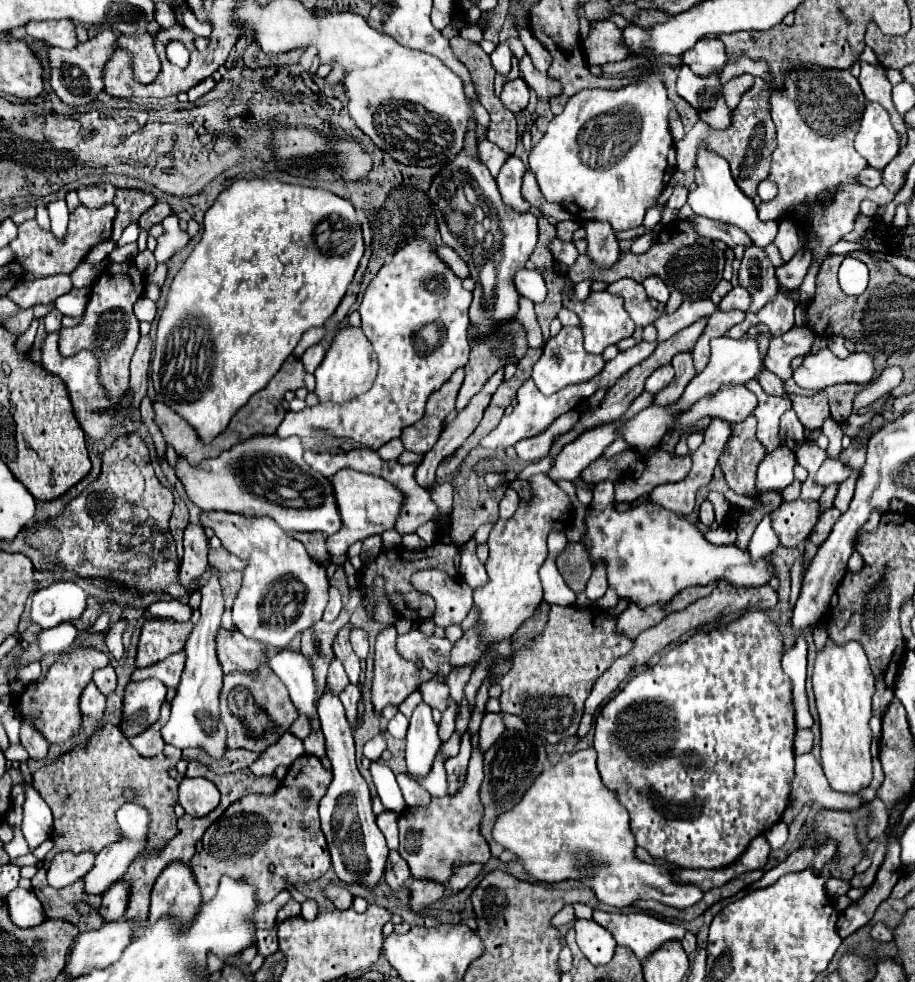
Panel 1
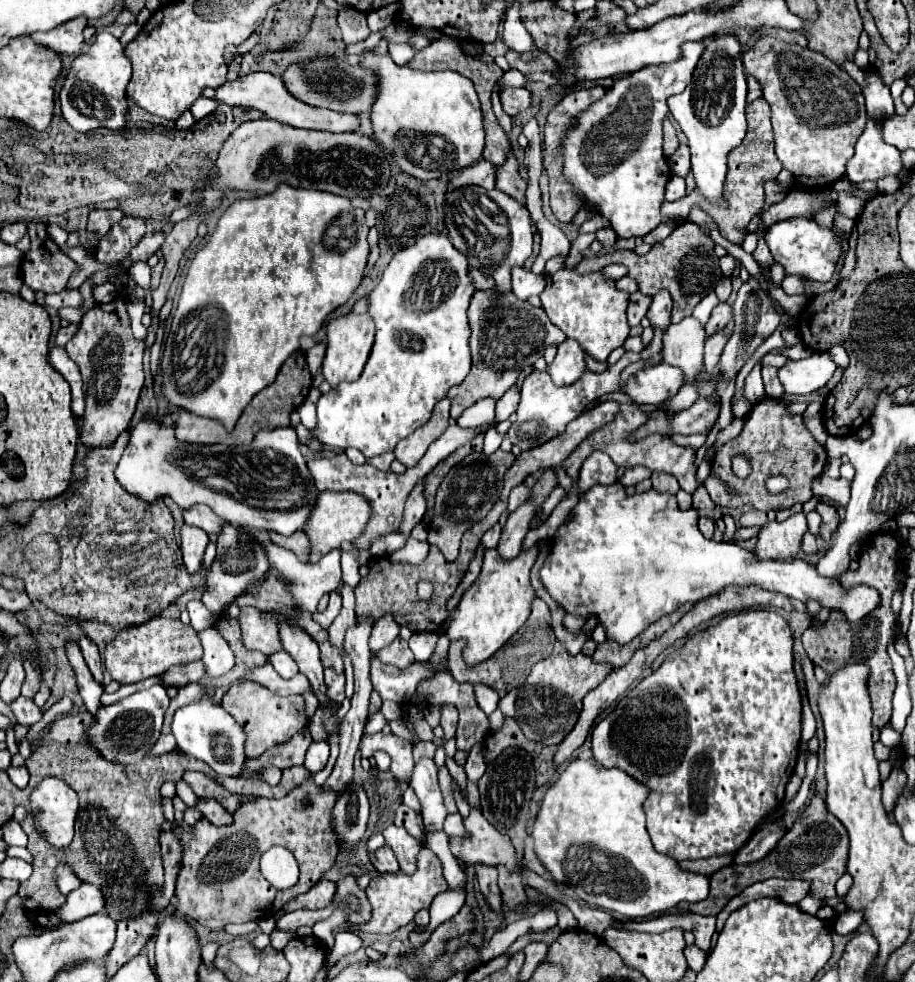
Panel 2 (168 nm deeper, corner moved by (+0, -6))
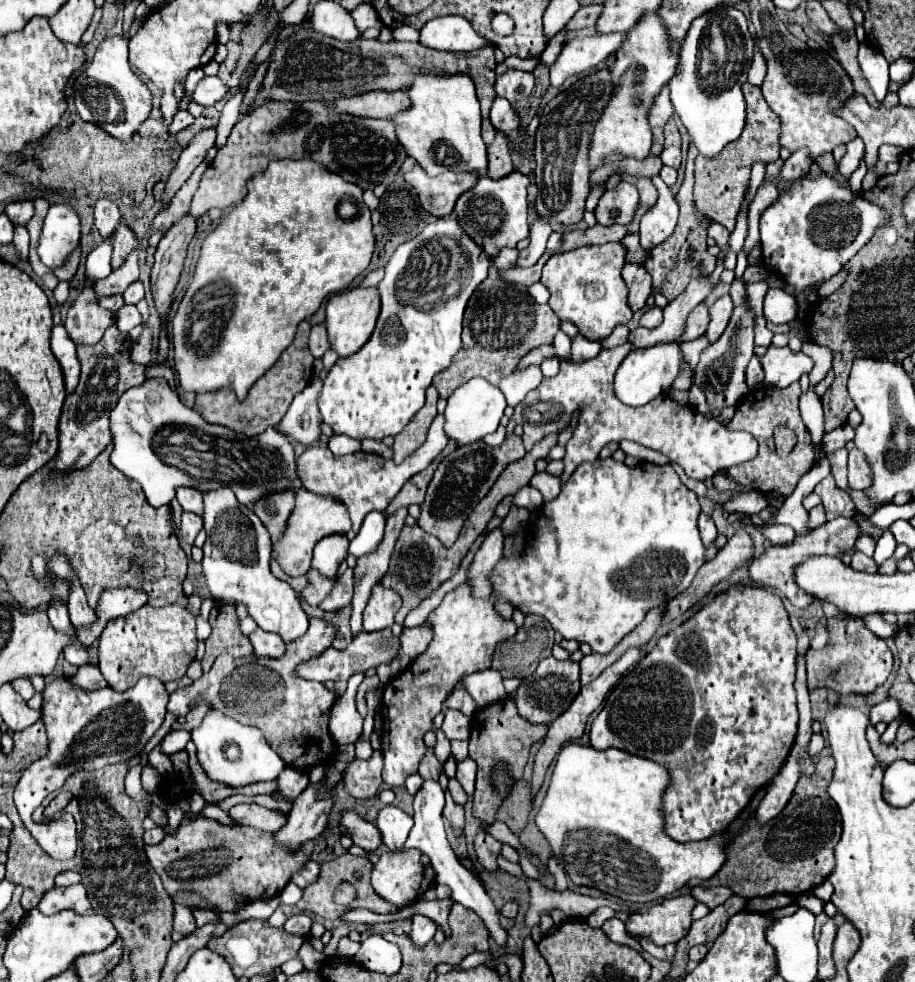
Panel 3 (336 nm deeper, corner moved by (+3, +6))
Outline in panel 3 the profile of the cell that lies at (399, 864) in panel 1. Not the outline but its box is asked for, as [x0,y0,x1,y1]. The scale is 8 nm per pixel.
[340,812,382,850]

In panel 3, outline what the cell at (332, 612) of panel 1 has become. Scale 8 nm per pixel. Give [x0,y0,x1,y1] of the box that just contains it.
[300,568,334,606]

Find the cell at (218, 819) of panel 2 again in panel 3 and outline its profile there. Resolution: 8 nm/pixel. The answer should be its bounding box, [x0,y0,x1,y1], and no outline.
[230,804,288,832]

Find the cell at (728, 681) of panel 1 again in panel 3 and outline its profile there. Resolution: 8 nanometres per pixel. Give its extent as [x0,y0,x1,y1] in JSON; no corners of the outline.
[590,584,798,842]

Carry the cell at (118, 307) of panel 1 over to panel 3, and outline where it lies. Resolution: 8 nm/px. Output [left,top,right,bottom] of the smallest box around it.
[52,326,144,474]

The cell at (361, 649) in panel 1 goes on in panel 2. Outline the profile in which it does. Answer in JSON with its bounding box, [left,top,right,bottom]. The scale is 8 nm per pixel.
[371,656,449,704]

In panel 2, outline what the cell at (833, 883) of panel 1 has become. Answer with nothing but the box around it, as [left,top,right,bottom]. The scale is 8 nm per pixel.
[798,895,824,915]

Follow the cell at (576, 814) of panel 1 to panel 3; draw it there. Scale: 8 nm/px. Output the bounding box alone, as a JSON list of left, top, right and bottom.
[536,744,730,902]

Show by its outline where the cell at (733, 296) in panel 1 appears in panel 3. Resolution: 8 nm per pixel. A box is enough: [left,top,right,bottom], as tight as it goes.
[682,304,708,342]

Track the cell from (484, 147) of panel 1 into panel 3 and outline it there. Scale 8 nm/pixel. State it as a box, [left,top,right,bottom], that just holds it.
[404,164,478,218]

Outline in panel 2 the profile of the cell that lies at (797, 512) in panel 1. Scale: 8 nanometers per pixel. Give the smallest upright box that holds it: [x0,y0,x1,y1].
[755,512,807,560]

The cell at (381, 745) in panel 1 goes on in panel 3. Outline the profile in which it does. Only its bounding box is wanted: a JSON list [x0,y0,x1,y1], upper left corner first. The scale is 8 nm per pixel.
[382,584,516,788]

